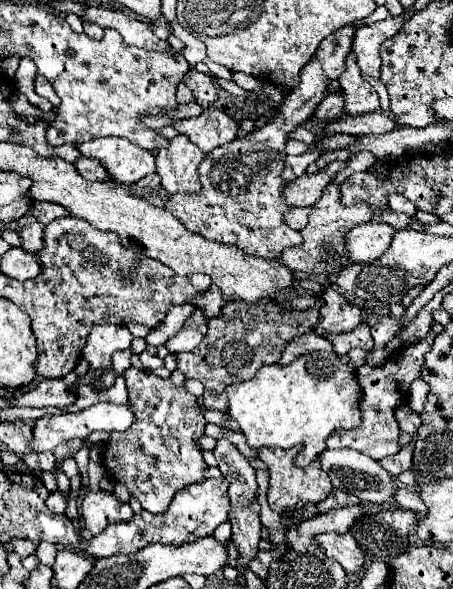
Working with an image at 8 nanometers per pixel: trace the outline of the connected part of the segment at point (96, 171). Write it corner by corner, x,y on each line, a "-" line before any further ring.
82,157
80,161
74,163
74,167
78,169
78,173
84,177
84,179
108,179
108,173
104,171
104,165
96,159
90,159
90,157

